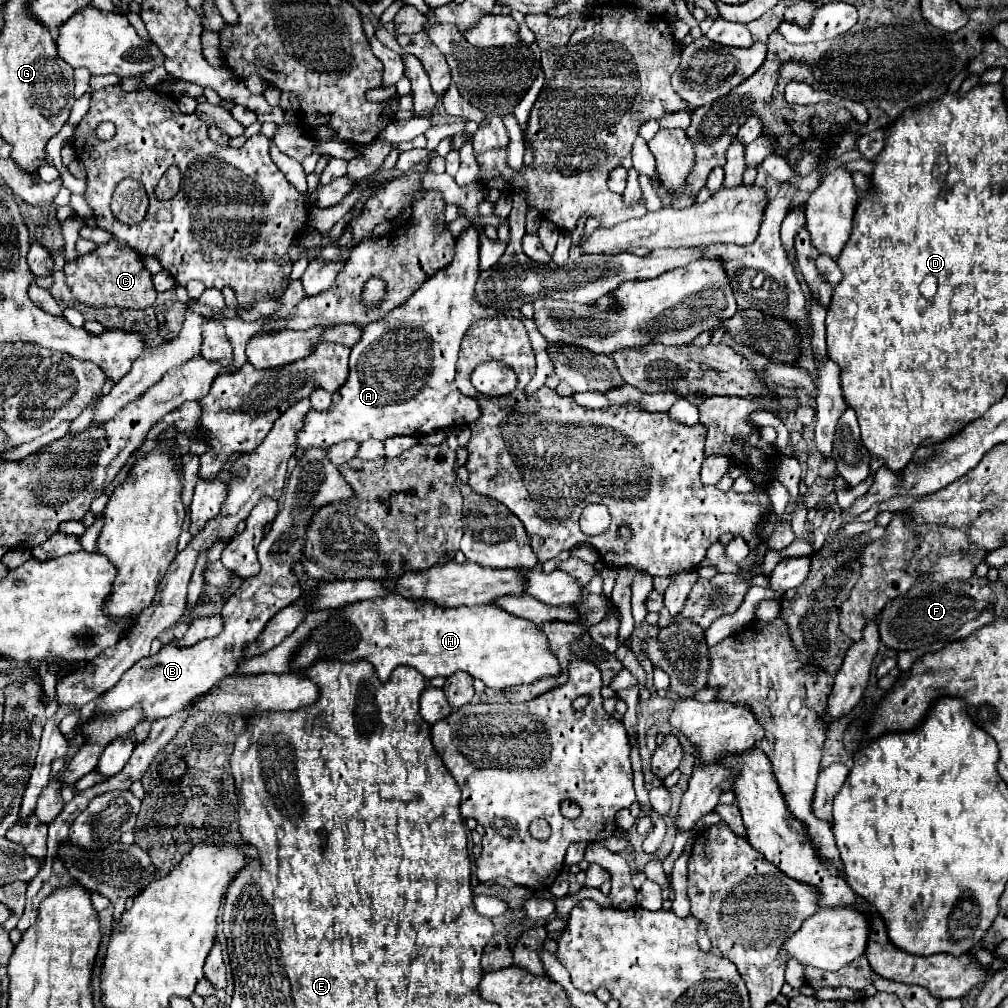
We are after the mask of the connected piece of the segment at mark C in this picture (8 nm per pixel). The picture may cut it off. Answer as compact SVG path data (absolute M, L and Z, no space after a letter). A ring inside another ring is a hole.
M116 238L100 244L98 250L80 256L76 262L66 264L64 272L66 272L66 284L72 290L74 298L92 306L118 306L118 308L142 310L152 306L156 300L152 274L146 270L142 254Z

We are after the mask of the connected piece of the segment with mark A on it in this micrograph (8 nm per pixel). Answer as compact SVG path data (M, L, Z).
M474 226L466 228L456 238L454 258L444 270L436 272L428 282L416 290L408 302L388 312L384 318L368 324L360 342L350 354L350 376L344 388L332 396L332 408L326 412L310 410L304 416L304 426L296 434L296 448L328 448L342 440L386 440L392 436L420 436L442 428L460 428L474 422L480 416L480 406L474 398L464 396L455 384L456 363L462 336L468 326L480 318L486 318L492 308L482 308L474 300L474 286L478 280L478 250L480 234Z

